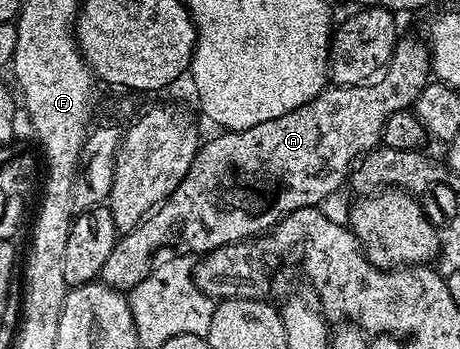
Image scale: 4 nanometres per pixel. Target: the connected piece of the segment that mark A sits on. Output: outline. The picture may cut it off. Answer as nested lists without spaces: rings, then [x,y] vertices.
[[[401,37],[397,41],[394,49],[392,49],[392,59],[384,67],[382,77],[379,80],[369,81],[363,86],[329,85],[317,98],[310,100],[306,104],[302,104],[298,108],[294,108],[294,112],[286,112],[286,116],[278,116],[274,120],[266,120],[266,124],[254,124],[254,128],[217,133],[217,138],[212,138],[209,142],[207,139],[201,145],[199,152],[194,156],[194,164],[190,164],[190,172],[186,172],[182,184],[178,184],[178,188],[174,188],[174,192],[168,199],[160,203],[148,217],[143,218],[132,230],[121,233],[117,237],[114,248],[110,251],[110,257],[106,260],[106,264],[102,264],[99,281],[103,282],[105,286],[113,286],[115,290],[129,292],[136,285],[141,284],[142,280],[150,276],[152,270],[160,265],[161,262],[170,261],[176,255],[203,256],[209,254],[211,250],[217,250],[218,248],[229,246],[235,242],[255,239],[257,236],[263,235],[265,232],[271,230],[273,226],[278,225],[290,212],[294,212],[303,206],[320,206],[323,203],[323,198],[330,197],[343,182],[345,185],[346,179],[350,174],[350,167],[353,163],[361,156],[367,154],[368,151],[375,150],[381,145],[384,137],[384,125],[388,117],[399,110],[415,107],[416,98],[422,92],[422,88],[427,86],[430,81],[431,68],[432,59],[428,53],[427,45],[421,39],[419,42],[416,38]]]

